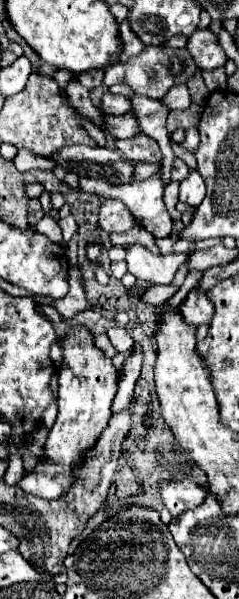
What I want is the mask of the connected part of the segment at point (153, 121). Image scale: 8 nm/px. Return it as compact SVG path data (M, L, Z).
M133 95L133 113L139 119L141 131L149 137L153 137L161 151L163 151L163 167L161 167L161 181L167 187L171 183L171 165L175 161L175 153L171 149L171 141L169 141L169 133L165 131L165 119L169 115L169 107L165 107L159 99L153 101L149 97L141 97L141 95Z

